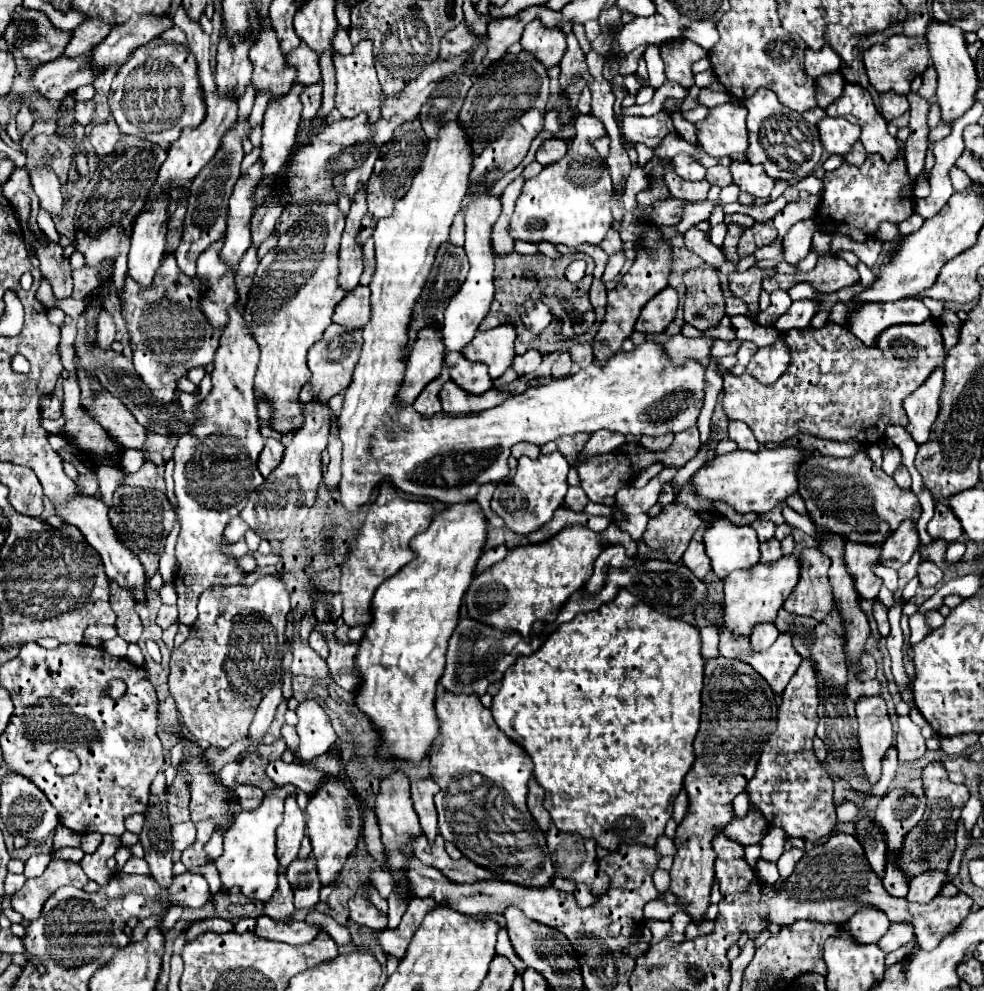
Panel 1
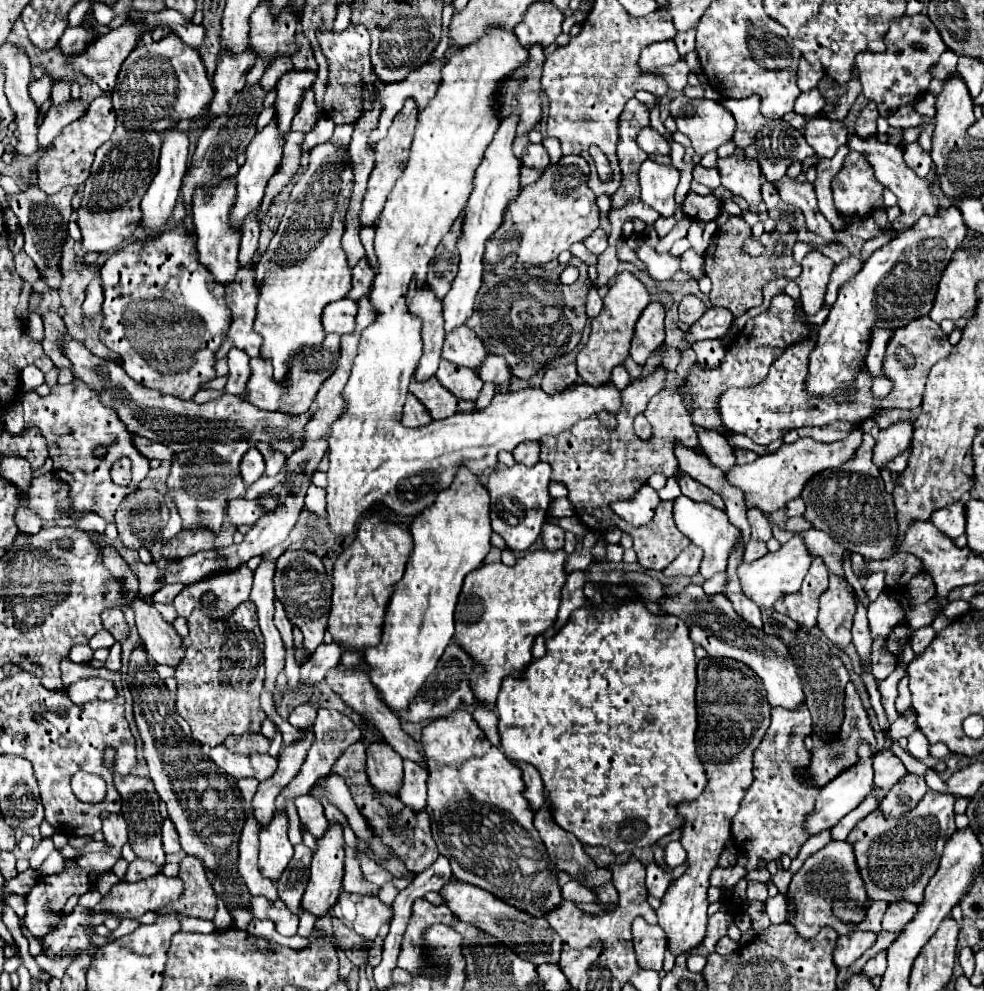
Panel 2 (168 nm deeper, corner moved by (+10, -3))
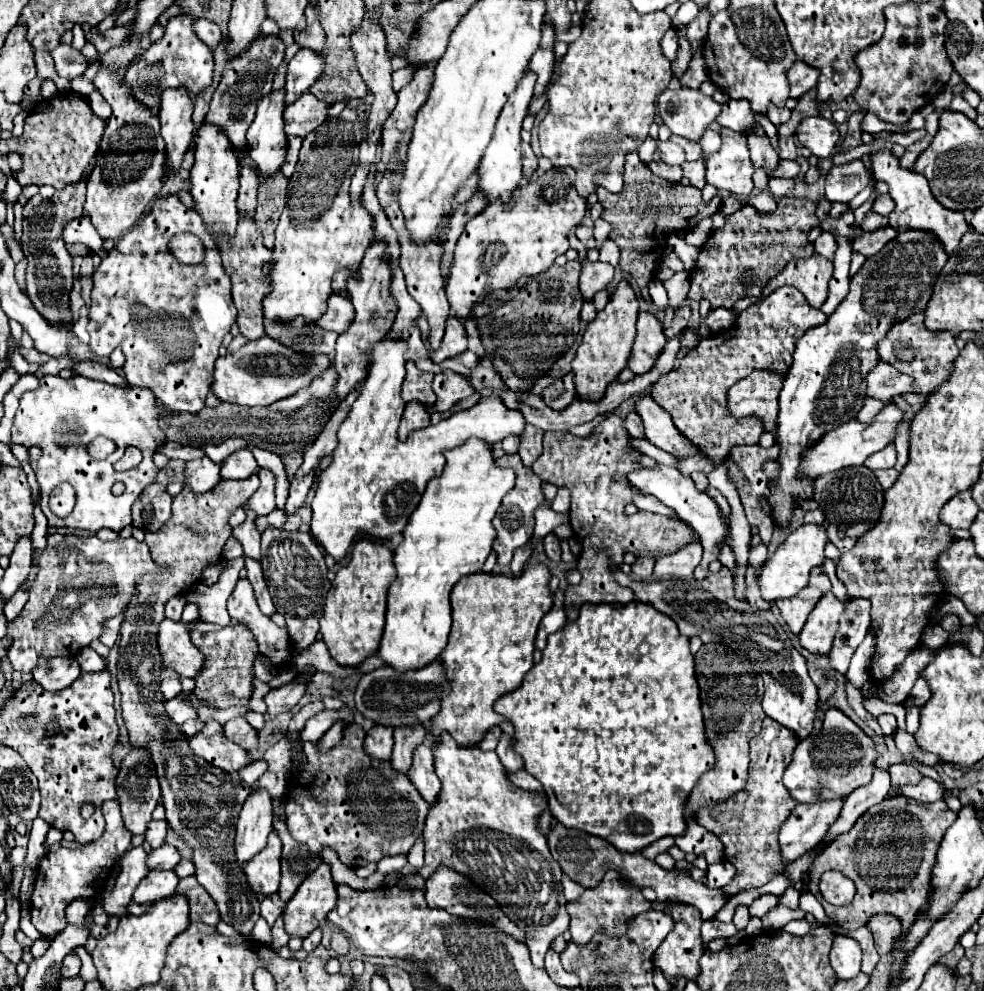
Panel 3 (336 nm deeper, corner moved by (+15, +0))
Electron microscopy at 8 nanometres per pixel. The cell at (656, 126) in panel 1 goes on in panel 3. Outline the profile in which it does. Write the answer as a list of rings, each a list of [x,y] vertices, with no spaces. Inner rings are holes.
[[[659,141],[657,151],[659,151],[663,163],[669,163],[669,165],[681,165],[681,163],[685,161],[683,149],[681,149],[679,145],[671,143],[671,141]]]

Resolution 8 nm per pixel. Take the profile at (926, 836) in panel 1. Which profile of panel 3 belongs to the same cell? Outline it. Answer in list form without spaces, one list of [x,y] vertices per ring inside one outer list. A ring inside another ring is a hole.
[[[909,797],[883,799],[879,805],[865,811],[857,819],[857,823],[851,827],[851,831],[839,835],[815,859],[813,869],[811,869],[809,891],[819,899],[827,917],[831,921],[835,921],[843,931],[855,931],[855,929],[867,925],[867,921],[873,913],[893,913],[893,915],[897,915],[903,923],[903,931],[905,931],[913,923],[915,915],[923,907],[927,907],[927,895],[929,895],[929,889],[931,889],[929,877],[931,877],[931,869],[935,865],[935,855],[937,855],[937,849],[939,849],[939,843],[941,843],[941,837],[943,837],[945,829],[955,821],[955,817],[957,817],[957,813],[953,813],[943,799],[937,801],[937,803],[919,803],[919,801],[913,801]],[[825,871],[843,871],[845,877],[855,881],[857,895],[849,905],[835,907],[835,905],[831,905],[823,899],[823,895],[819,891],[819,879]]]

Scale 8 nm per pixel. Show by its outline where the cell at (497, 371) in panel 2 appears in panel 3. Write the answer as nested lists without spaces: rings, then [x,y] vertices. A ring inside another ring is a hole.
[[[467,350],[455,357],[446,359],[439,365],[442,370],[449,369],[468,377],[471,370],[479,365],[479,357],[470,350]]]

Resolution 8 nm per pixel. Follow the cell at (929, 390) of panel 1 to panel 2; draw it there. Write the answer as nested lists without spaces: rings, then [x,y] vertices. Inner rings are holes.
[[[900,422],[894,424],[886,430],[882,430],[876,438],[876,446],[874,446],[874,464],[878,468],[884,468],[890,460],[894,460],[894,456],[902,454],[904,450],[910,448],[912,442],[912,424],[910,422]]]

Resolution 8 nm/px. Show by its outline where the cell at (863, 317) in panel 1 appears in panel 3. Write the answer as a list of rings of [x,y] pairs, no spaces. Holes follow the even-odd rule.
[[[879,361],[867,375],[867,397],[889,403],[893,395],[911,393],[913,381],[907,375],[897,371],[893,365],[885,365]]]

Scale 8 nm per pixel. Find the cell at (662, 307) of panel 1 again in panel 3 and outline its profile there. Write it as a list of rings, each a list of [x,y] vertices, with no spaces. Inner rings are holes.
[[[641,311],[637,321],[637,337],[627,367],[637,375],[647,373],[653,367],[657,355],[661,353],[665,341],[667,337],[663,333],[663,325],[659,323],[659,319],[649,311]]]

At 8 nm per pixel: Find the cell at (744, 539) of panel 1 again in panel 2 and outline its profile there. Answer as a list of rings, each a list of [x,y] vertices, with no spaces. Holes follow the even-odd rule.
[[[678,496],[674,500],[674,520],[676,520],[676,526],[680,528],[680,532],[704,550],[704,560],[700,564],[700,574],[708,580],[714,574],[724,572],[726,564],[728,564],[728,554],[730,554],[732,546],[738,542],[738,536],[740,536],[738,528],[728,522],[726,512],[708,504],[708,502],[696,502],[692,498]]]

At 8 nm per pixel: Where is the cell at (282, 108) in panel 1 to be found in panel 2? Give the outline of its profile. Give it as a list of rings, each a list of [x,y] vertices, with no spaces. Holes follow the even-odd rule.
[[[292,68],[290,72],[286,72],[278,84],[276,84],[276,122],[278,122],[278,130],[282,134],[290,132],[290,122],[298,110],[298,104],[302,102],[302,96],[308,88],[312,88],[316,80],[316,72],[298,72],[296,68]]]

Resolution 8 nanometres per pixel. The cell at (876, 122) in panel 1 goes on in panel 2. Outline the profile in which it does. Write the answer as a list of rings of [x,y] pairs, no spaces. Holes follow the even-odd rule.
[[[852,136],[850,138],[850,150],[856,150],[860,154],[866,156],[866,160],[872,164],[874,168],[874,174],[876,178],[882,182],[882,186],[886,186],[888,190],[892,190],[898,198],[898,206],[902,208],[902,216],[896,218],[890,226],[896,230],[896,232],[902,232],[902,230],[908,230],[912,228],[918,218],[922,216],[936,216],[940,210],[942,210],[942,202],[932,194],[932,178],[918,178],[918,174],[914,170],[910,170],[904,160],[902,160],[902,154],[904,150],[900,146],[890,146],[890,144],[882,144],[880,140],[876,140],[876,136],[868,138],[868,140],[862,140],[858,136]]]

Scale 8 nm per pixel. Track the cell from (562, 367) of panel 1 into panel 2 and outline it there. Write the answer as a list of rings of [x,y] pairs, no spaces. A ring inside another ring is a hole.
[[[575,363],[545,370],[541,388],[548,394],[564,391],[571,384],[582,383]],[[567,376],[567,377],[565,377]]]

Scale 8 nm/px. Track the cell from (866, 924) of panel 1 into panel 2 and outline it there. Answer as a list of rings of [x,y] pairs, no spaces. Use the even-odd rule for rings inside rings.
[[[854,932],[850,936],[838,936],[834,948],[834,964],[838,968],[852,966],[874,942],[876,936],[872,932]]]

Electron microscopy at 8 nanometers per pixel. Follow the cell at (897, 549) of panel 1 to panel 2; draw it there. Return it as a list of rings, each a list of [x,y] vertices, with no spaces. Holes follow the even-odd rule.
[[[870,574],[864,582],[862,582],[862,590],[868,596],[870,602],[874,602],[880,592],[884,590],[884,574]]]

